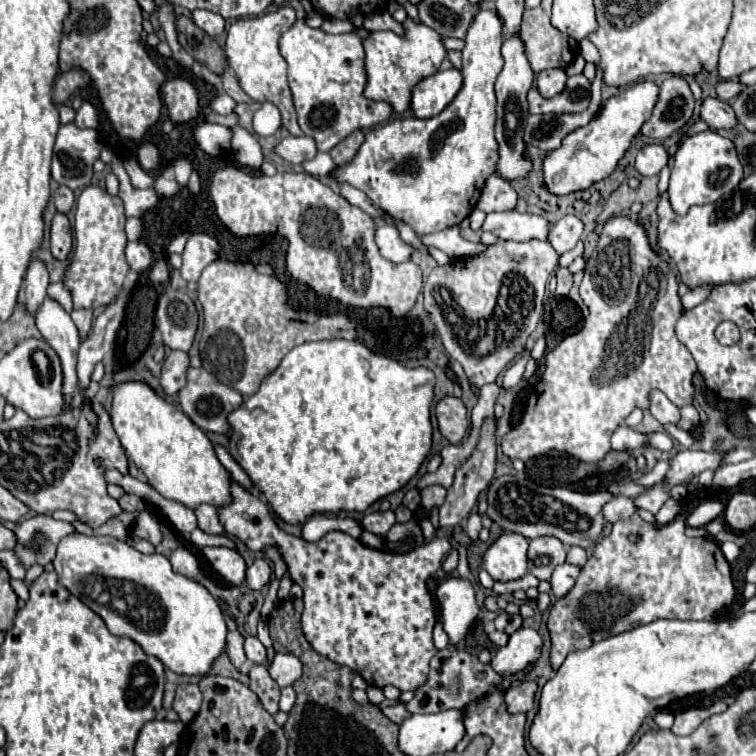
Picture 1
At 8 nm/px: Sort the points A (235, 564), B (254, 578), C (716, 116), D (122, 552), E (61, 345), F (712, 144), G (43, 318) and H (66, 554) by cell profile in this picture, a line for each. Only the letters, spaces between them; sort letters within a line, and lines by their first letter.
A
B
C
D H
E G
F

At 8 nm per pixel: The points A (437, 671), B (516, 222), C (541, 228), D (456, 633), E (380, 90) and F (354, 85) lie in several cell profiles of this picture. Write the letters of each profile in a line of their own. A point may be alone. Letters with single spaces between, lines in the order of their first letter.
A
B C
D
E
F

